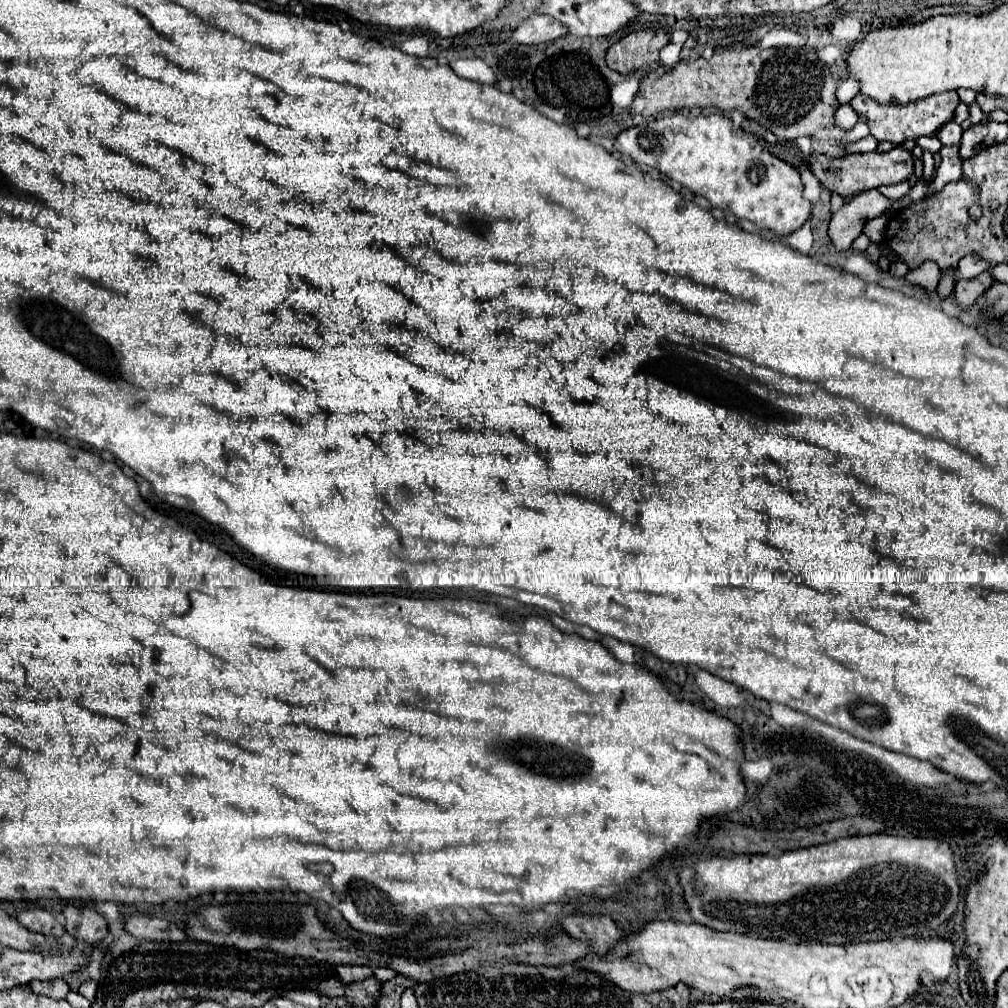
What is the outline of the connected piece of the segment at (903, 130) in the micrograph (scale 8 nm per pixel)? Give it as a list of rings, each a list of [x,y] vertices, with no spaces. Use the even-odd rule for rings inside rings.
[[[948,91],[948,93],[932,95],[932,97],[926,97],[926,99],[920,99],[920,101],[912,101],[912,103],[906,103],[906,105],[898,105],[898,103],[882,105],[874,99],[868,99],[866,95],[856,95],[850,105],[868,123],[870,133],[878,141],[892,141],[892,143],[900,145],[906,139],[916,139],[916,137],[922,137],[922,135],[934,135],[944,123],[952,121],[954,109],[956,109],[958,103],[960,103],[958,93]]]

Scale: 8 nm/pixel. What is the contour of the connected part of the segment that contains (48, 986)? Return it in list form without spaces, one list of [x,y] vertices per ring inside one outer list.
[[[50,979],[50,981],[32,981],[30,989],[38,995],[46,995],[52,999],[64,999],[68,995],[68,983],[64,979]]]

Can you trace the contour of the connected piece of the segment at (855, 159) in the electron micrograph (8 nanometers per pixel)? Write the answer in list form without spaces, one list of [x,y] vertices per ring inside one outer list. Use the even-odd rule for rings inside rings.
[[[896,147],[888,153],[878,153],[878,151],[870,151],[870,153],[852,153],[846,157],[826,157],[820,153],[808,155],[806,165],[810,169],[810,173],[830,191],[836,191],[842,197],[852,197],[856,193],[862,193],[866,189],[874,189],[880,185],[888,185],[888,183],[900,183],[904,179],[908,179],[912,175],[914,169],[914,159],[908,151]]]

